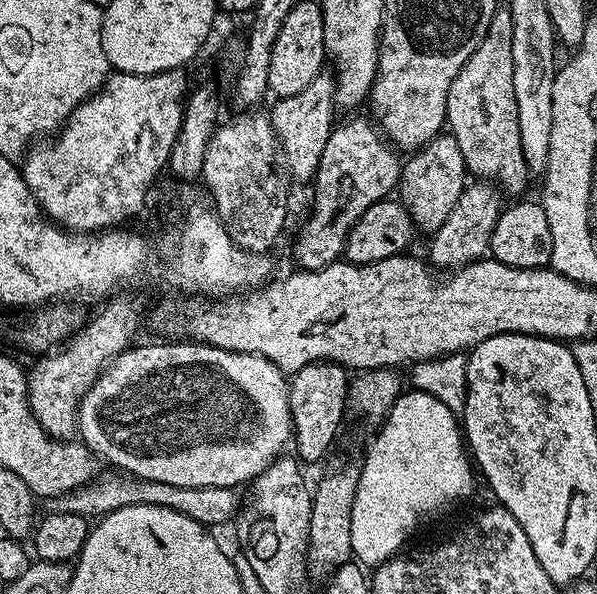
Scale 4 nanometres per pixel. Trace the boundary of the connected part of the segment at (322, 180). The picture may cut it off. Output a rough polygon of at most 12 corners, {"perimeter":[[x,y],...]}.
{"perimeter":[[364,117],[336,124],[295,237],[300,270],[340,260],[400,154]]}

